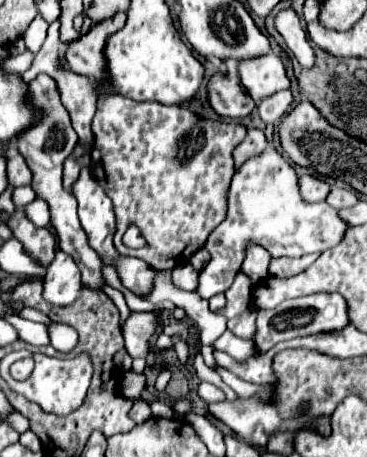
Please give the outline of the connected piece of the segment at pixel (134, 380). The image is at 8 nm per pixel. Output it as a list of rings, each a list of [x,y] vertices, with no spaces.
[[[128,370],[120,372],[120,394],[124,398],[138,398],[140,392],[144,390],[144,386],[146,386],[144,376],[128,372]]]

